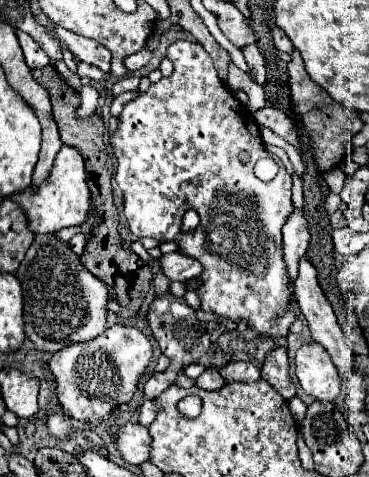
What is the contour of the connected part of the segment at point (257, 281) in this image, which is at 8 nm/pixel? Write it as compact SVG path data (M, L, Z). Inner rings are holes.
M177 40L169 46L167 58L173 62L173 74L151 84L145 94L139 94L123 106L119 126L111 138L111 148L117 158L117 184L125 200L123 214L129 230L135 238L149 236L159 242L175 240L183 254L193 256L203 264L201 286L197 288L203 310L215 312L233 322L245 320L249 328L263 336L287 336L295 314L289 312L291 298L287 266L283 262L281 228L293 212L291 176L277 156L273 156L273 160L279 164L279 172L271 182L261 182L253 174L255 162L269 156L259 126L221 82L203 46L189 40ZM241 152L249 154L247 164L241 162ZM187 210L195 210L201 222L199 228L183 234L181 218Z

